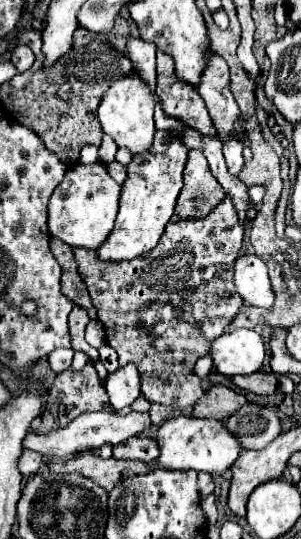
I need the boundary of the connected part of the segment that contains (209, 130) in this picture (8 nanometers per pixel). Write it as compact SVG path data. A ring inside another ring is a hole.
M158 54L156 94L160 96L166 114L176 116L186 126L196 128L204 136L212 138L218 136L204 106L204 100L200 98L200 94L192 84L178 80L178 76L174 74L174 62L172 58L168 58L168 54Z

